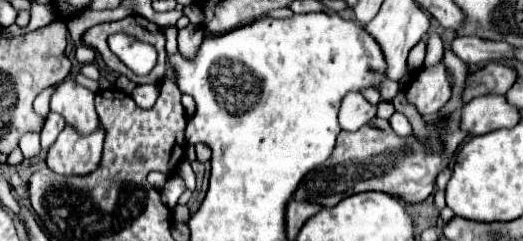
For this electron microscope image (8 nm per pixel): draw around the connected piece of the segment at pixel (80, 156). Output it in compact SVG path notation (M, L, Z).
M67 124L47 152L47 166L57 174L89 174L99 166L103 138L103 126L91 134L79 134Z

